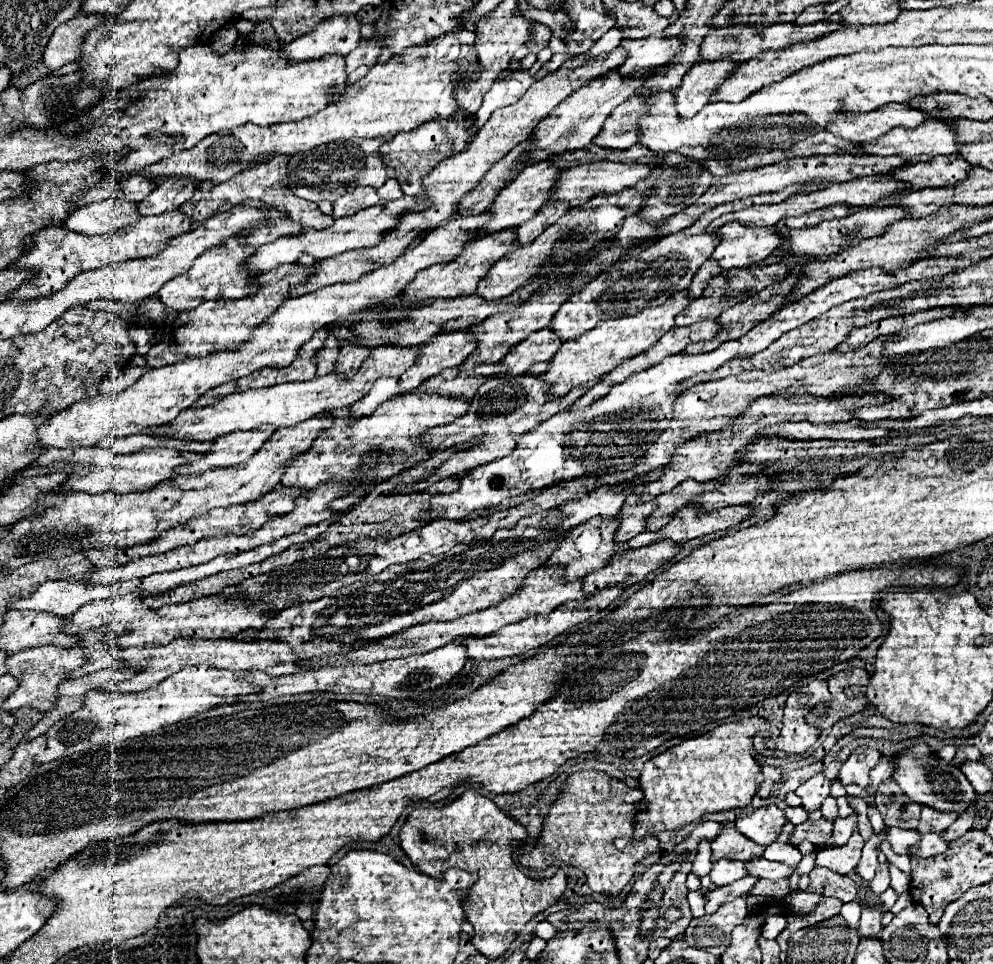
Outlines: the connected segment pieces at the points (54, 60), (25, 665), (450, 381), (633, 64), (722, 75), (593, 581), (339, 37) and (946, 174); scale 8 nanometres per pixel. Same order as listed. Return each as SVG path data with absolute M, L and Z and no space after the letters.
M79 14L73 20L61 24L45 48L43 64L49 70L59 70L63 64L75 62L81 56L81 44L85 40L85 34L95 26L105 24L105 20L105 16Z
M43 644L37 648L27 648L25 652L17 652L7 658L9 672L19 680L19 688L3 702L3 710L17 710L21 706L37 708L49 712L53 704L57 704L57 684L67 680L67 674L81 668L87 660L87 650L81 646L75 648L61 648L53 644Z
M481 364L479 368L473 368L467 372L459 372L457 368L451 368L451 370L445 370L441 376L431 378L427 384L421 386L421 390L441 392L441 394L457 396L457 398L465 396L467 400L471 400L477 394L477 388L485 380L499 376L499 374L505 374L505 368L501 364L493 364L493 366Z
M659 32L649 38L622 40L620 46L631 54L621 66L621 74L629 76L637 70L653 70L667 64L681 50L681 40L679 36L665 36Z
M729 58L719 62L693 64L693 68L685 74L677 92L673 92L677 114L685 118L695 116L709 102L717 84L721 84L729 76L729 72L733 72L735 66L737 64Z
M669 540L623 552L621 556L615 556L605 568L587 574L583 578L583 592L591 596L593 592L609 586L633 586L643 582L647 574L657 572L661 566L673 562L679 548L681 544Z
M335 16L317 24L313 32L289 44L283 44L283 50L289 52L289 58L293 62L319 58L331 52L345 56L359 46L361 40L359 28L361 24L355 16Z
M959 154L953 156L937 156L929 162L907 164L905 168L897 168L891 172L897 180L905 184L913 184L915 188L943 188L953 186L959 180L965 180L971 164L963 160Z

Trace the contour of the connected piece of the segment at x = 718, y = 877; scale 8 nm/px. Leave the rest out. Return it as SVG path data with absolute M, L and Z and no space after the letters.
M719 860L713 870L709 872L713 884L717 886L727 886L727 884L733 884L735 880L743 878L747 874L745 870L745 864L743 862L737 862L737 860Z

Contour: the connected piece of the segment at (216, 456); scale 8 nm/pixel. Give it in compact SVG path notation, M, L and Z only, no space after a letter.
M259 426L255 430L237 430L231 432L229 436L221 436L213 442L211 452L203 454L199 460L195 460L189 466L177 468L177 474L199 474L211 468L219 466L233 466L249 460L263 444L269 440L269 436L275 432L275 428Z

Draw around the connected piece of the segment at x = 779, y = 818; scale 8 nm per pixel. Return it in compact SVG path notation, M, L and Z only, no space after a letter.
M767 806L767 808L759 808L751 814L743 812L743 816L737 818L735 828L749 840L753 840L761 846L769 846L781 834L781 828L785 822L787 822L785 812L781 812L777 806Z

